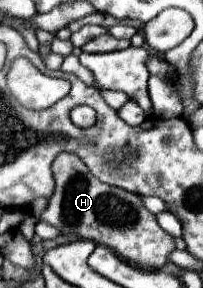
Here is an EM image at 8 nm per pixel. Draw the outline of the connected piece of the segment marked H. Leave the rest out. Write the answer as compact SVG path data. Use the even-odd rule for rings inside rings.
M59 154L53 162L55 192L49 206L39 216L41 222L55 226L63 236L77 236L109 246L121 260L135 264L141 270L159 270L169 264L169 254L175 250L173 236L169 236L143 206L141 196L113 188L93 178L87 166L75 154Z

